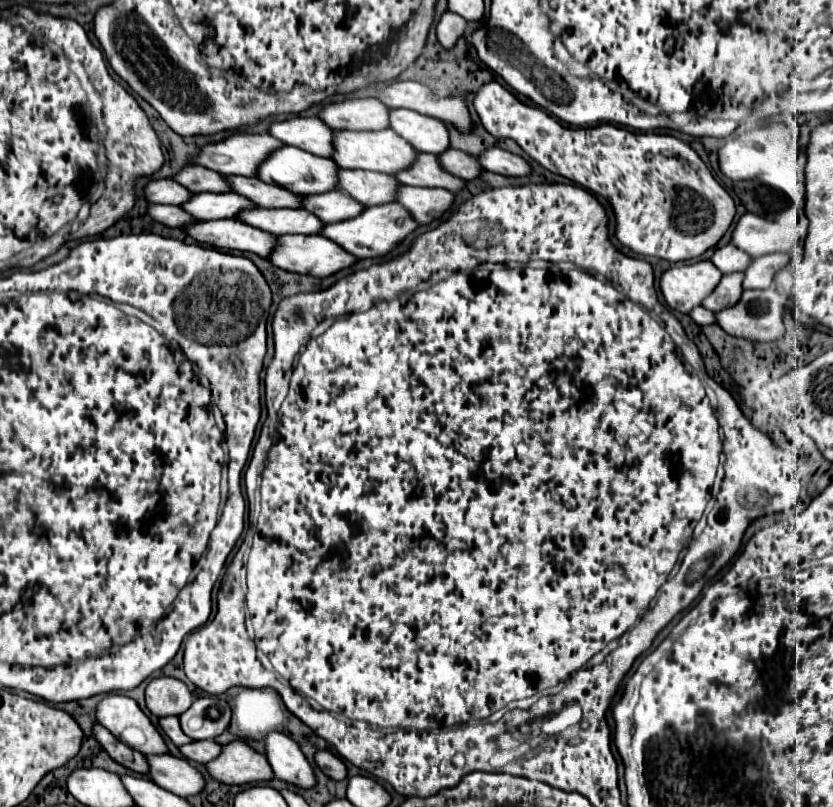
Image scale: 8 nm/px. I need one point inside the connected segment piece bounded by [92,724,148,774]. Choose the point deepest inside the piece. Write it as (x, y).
(118, 751)

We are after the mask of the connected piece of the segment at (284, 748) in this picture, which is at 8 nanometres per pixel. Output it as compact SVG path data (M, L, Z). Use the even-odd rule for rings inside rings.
M268 732L264 738L266 758L274 776L302 788L314 786L314 772L300 746L282 732Z

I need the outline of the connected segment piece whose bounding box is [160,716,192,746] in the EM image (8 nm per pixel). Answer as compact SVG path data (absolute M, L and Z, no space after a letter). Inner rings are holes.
M166 716L166 718L160 718L160 726L162 726L162 730L166 732L166 736L168 736L176 746L182 746L182 744L186 744L186 742L192 742L192 740L180 730L178 716Z

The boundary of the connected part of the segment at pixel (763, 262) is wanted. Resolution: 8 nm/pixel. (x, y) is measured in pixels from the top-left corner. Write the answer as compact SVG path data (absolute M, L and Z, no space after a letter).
M772 252L760 258L754 258L750 266L744 270L744 288L768 288L772 276L788 264L790 256L783 252Z

